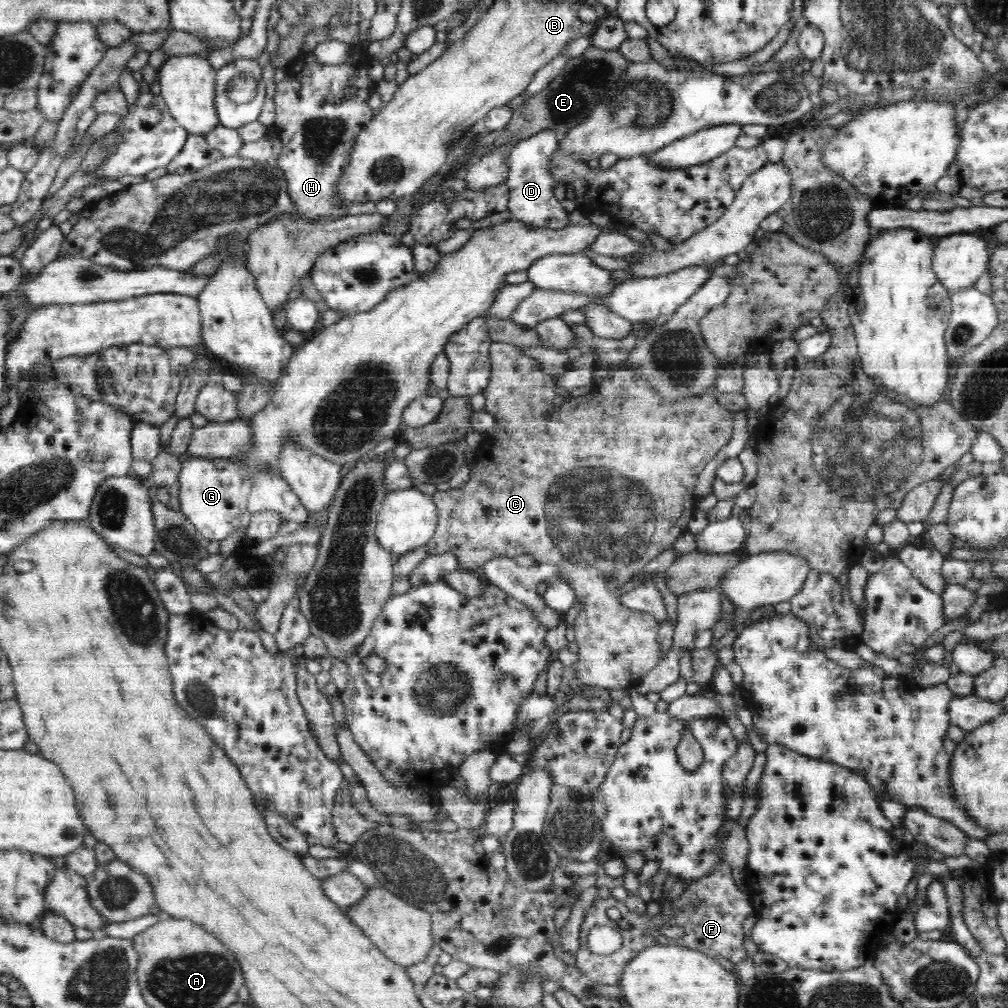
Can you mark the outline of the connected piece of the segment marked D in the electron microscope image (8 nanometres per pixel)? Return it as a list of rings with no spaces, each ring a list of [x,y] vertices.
[[[551,130],[542,132],[515,144],[507,156],[509,175],[507,176],[508,209],[511,217],[520,222],[532,223],[532,226],[544,226],[552,230],[560,230],[570,226],[569,206],[560,204],[554,197],[552,187],[555,179],[551,175],[550,158],[555,153],[559,140]]]

